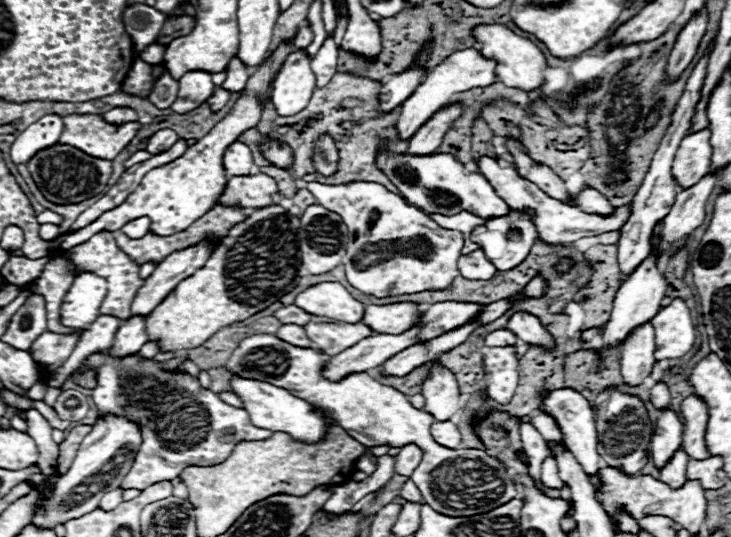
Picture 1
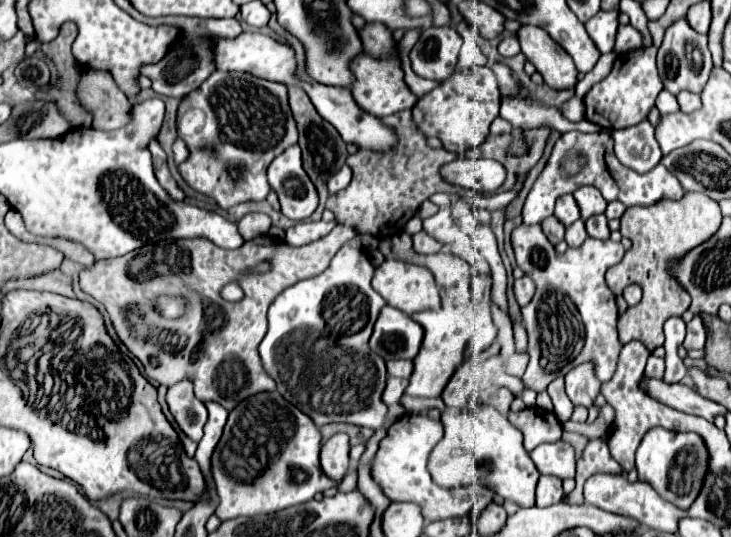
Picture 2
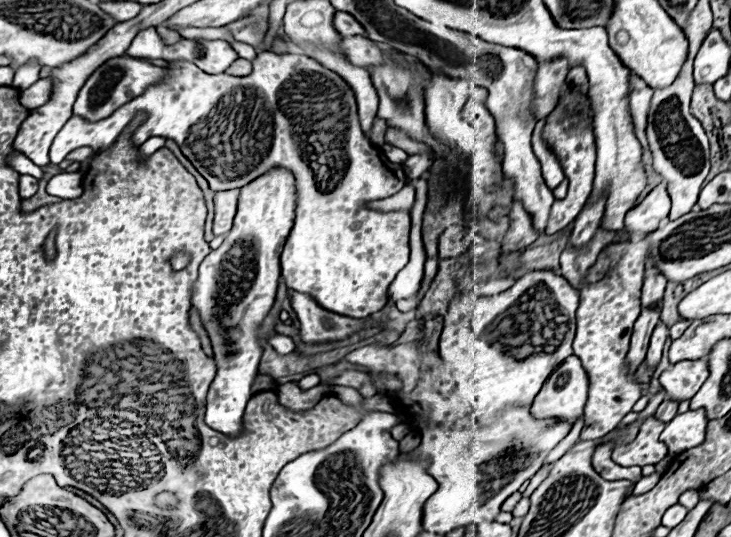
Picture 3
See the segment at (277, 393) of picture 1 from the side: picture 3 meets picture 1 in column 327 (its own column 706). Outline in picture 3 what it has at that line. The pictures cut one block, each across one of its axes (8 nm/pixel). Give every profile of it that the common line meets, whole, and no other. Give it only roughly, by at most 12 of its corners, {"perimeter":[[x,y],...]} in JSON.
{"perimeter":[[704,408],[688,410],[666,424],[660,440],[672,454],[704,442]]}

